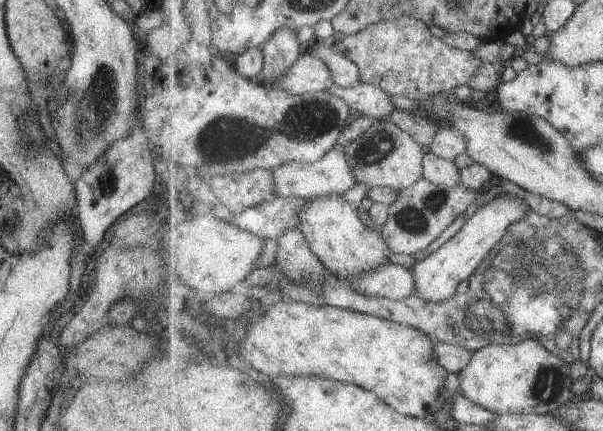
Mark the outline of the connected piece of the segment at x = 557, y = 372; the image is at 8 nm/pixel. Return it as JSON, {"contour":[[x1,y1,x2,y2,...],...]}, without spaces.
{"contour":[[526,337,514,345,493,343,477,350,460,377,464,396,497,414,553,414,574,397,571,367,537,338]]}

